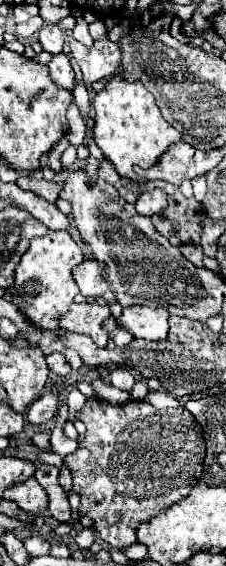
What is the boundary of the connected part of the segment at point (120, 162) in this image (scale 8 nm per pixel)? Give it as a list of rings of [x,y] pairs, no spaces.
[[[112,77],[106,83],[106,89],[96,95],[94,99],[94,111],[96,111],[96,127],[94,127],[94,141],[102,149],[104,157],[116,167],[118,175],[122,179],[128,179],[132,183],[146,183],[144,177],[138,177],[134,173],[134,165],[148,169],[156,165],[158,157],[164,155],[164,151],[182,141],[180,131],[176,131],[160,113],[154,95],[144,89],[142,83],[134,81],[128,83],[122,77]]]

